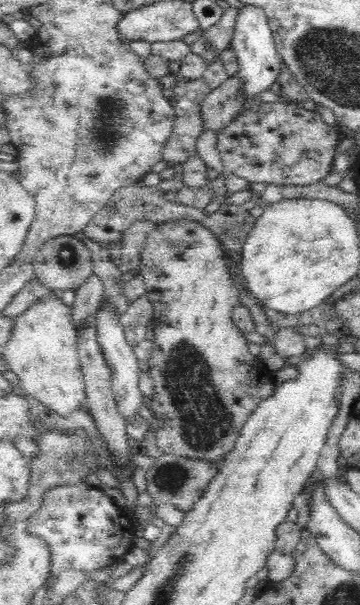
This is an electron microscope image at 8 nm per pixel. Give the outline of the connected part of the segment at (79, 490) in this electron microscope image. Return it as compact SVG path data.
M86 483L65 484L52 487L45 492L42 507L27 522L28 533L41 537L50 546L51 566L47 579L47 588L56 584L60 574L66 570L78 570L84 573L104 569L115 562L123 560L129 550L134 547L136 524L125 517L124 508L120 508L98 487Z

